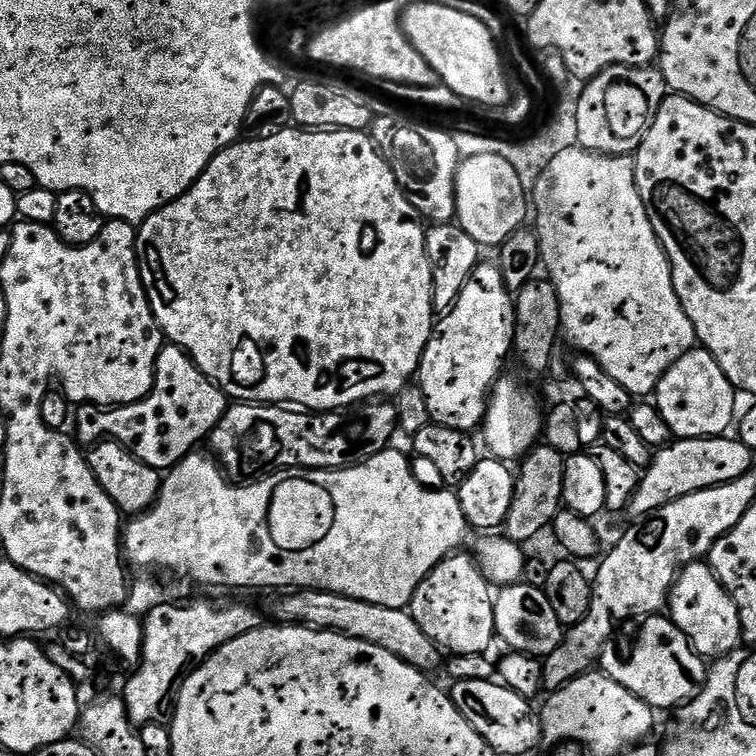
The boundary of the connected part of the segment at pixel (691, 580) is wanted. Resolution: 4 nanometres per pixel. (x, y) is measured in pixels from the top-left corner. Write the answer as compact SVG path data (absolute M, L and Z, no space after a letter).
M707 562L687 564L676 575L672 590L668 594L667 611L670 613L670 619L678 626L678 630L682 630L682 634L686 634L693 650L699 656L719 658L728 656L741 647L742 629L738 606L720 584L711 564Z

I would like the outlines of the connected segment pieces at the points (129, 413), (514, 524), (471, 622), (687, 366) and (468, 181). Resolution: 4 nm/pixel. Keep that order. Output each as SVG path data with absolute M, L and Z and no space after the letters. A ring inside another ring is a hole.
M165 346L161 348L156 363L152 393L133 404L79 405L74 412L74 436L84 446L95 446L107 439L115 440L134 450L134 455L146 466L167 470L179 460L186 459L203 440L205 443L211 437L229 406L229 396L206 374L202 374L202 370L198 370L195 362L182 349Z
M538 444L528 453L516 474L514 499L510 506L510 514L504 527L505 535L509 540L519 544L536 537L543 529L544 531L555 520L560 511L564 491L562 482L565 481L564 461L565 455L547 444Z
M471 555L448 556L414 590L410 611L414 622L422 626L422 634L430 638L445 653L485 655L492 640L497 639L493 585L480 572L480 565Z
M697 346L682 354L682 358L678 358L678 362L674 362L670 370L666 370L666 374L656 387L654 403L656 409L662 414L666 426L670 426L673 437L681 440L697 440L707 436L725 435L731 424L733 427L734 417L738 412L736 396L738 397L737 389L733 388L730 378L726 378L722 366L718 366L716 359L704 347Z
M496 150L477 156L465 155L461 159L456 171L456 220L474 242L478 242L485 249L499 249L500 245L510 238L519 228L525 227L526 219L530 216L530 196L522 178L518 178L518 170L514 170L511 159L507 155L499 156Z

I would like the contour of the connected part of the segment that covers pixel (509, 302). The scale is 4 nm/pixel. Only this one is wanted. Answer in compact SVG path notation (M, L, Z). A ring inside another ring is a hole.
M481 262L472 271L472 277L462 286L455 306L435 321L432 337L420 359L418 387L424 392L426 406L430 406L432 423L441 424L450 430L475 433L484 423L488 398L492 387L500 379L504 359L510 356L516 343L516 301L514 294L502 278L499 263Z

